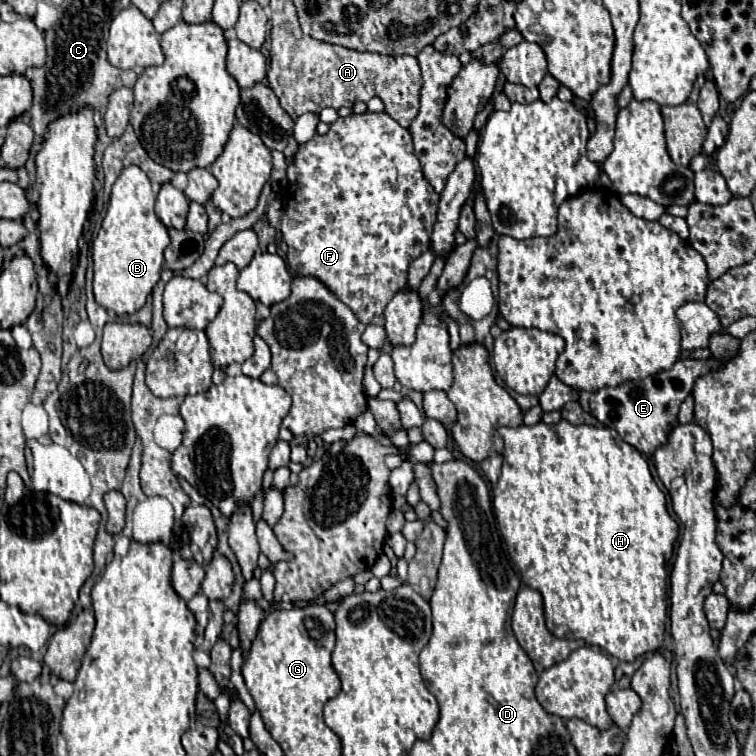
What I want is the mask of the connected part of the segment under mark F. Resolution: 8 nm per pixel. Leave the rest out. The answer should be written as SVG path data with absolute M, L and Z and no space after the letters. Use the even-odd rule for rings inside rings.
M364 112L364 114L352 114L348 118L338 118L334 124L330 124L328 134L324 136L316 136L306 144L298 146L298 152L294 156L294 164L288 166L288 192L290 198L286 202L284 214L280 218L280 234L282 240L288 244L288 266L296 276L314 276L318 278L324 286L328 286L338 300L342 300L362 324L384 324L384 308L386 304L400 292L406 288L406 276L408 276L408 266L412 264L412 260L416 260L420 254L424 254L424 250L428 250L428 238L432 232L432 226L436 222L436 210L438 210L438 200L440 196L432 190L432 186L428 184L428 180L422 174L422 166L418 156L414 154L414 146L412 146L412 136L408 132L408 128L402 128L392 116L388 116L386 112Z

